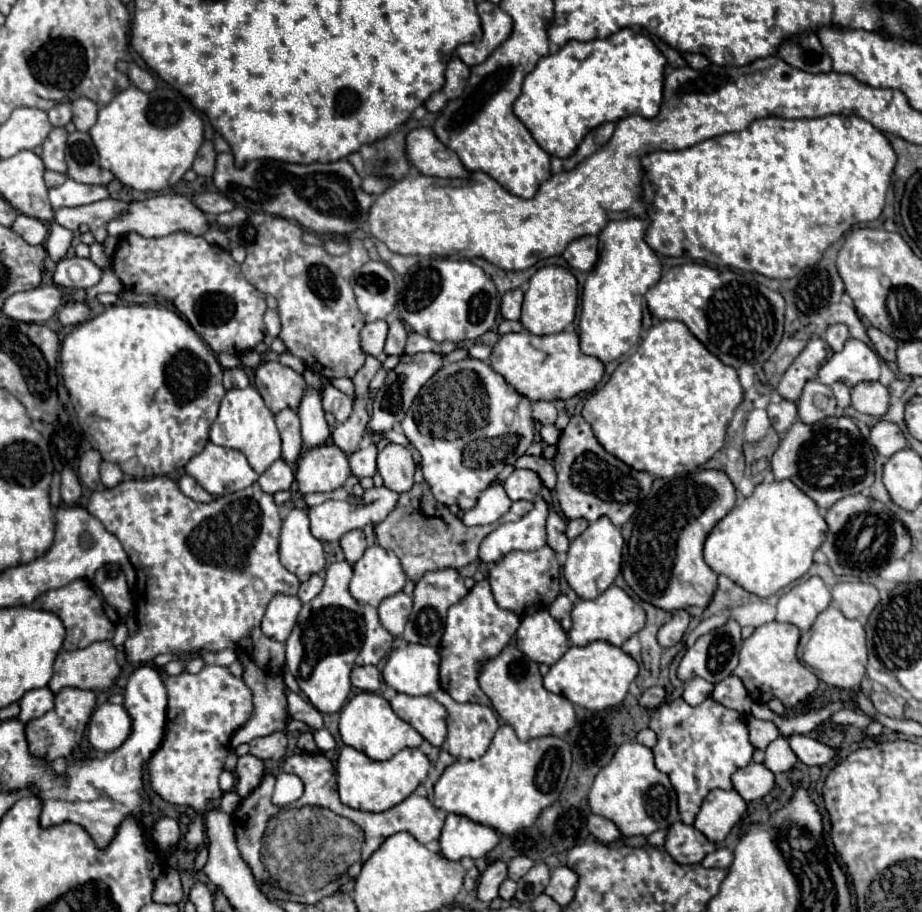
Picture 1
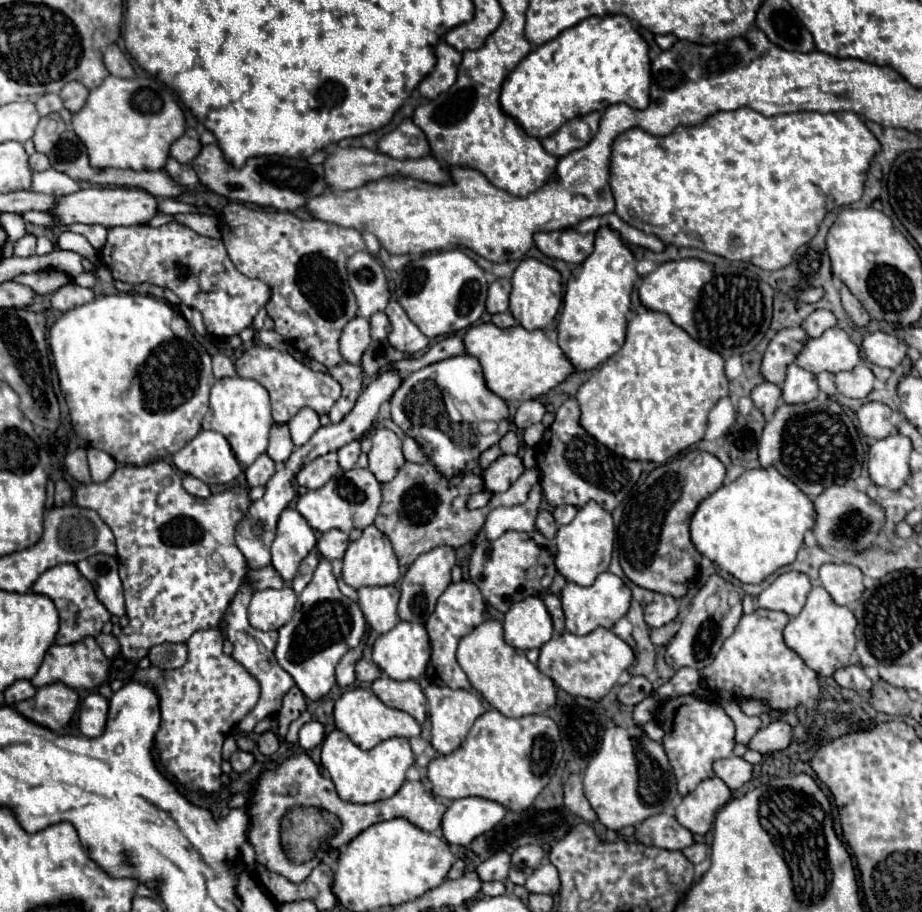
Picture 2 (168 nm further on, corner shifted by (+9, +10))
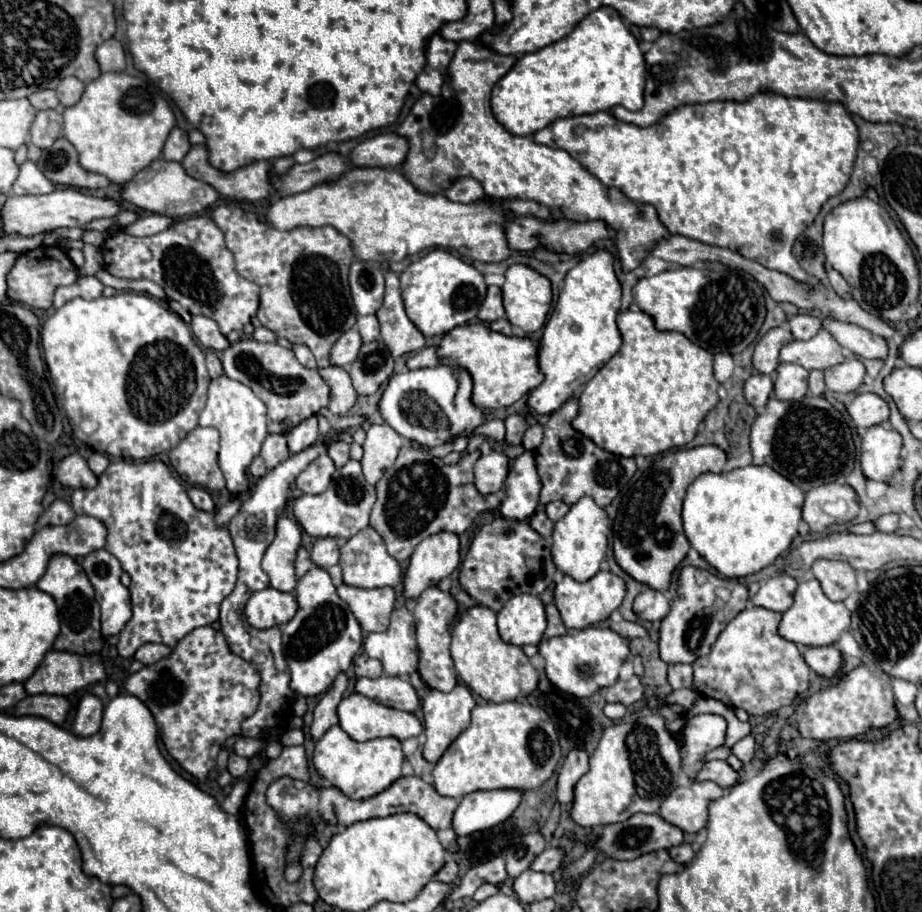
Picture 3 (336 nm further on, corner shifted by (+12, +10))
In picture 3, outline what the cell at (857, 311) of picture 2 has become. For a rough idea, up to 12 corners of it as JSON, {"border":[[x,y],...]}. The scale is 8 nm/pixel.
{"border":[[827,264],[831,288],[841,298],[851,298],[849,284]]}

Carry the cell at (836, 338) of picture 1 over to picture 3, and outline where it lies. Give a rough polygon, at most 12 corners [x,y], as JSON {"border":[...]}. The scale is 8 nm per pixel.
{"border":[[815,314],[789,318],[795,340],[809,340],[823,328]]}

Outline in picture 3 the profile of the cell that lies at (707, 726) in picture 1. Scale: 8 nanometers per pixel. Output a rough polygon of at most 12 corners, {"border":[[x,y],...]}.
{"border":[[715,714],[689,718],[681,756],[691,778],[703,756],[725,742],[727,722]]}

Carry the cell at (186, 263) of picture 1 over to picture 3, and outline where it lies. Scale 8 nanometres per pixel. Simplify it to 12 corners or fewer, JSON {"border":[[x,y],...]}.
{"border":[[209,216],[101,244],[109,274],[153,280],[223,334],[257,312]]}

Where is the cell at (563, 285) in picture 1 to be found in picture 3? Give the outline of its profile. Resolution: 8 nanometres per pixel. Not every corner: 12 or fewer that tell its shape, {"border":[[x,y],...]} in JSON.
{"border":[[523,264],[505,272],[507,320],[531,334],[545,324],[551,282]]}

